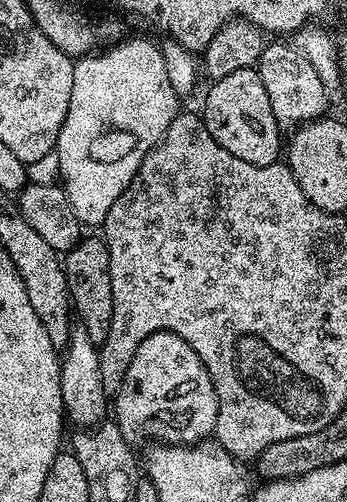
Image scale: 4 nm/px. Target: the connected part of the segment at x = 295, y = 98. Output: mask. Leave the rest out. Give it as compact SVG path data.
M268 43L259 59L257 71L261 82L265 82L265 90L269 90L269 106L273 106L273 118L277 118L280 129L294 130L300 124L318 120L326 113L323 111L327 108L329 91L313 70L312 63L294 43Z

